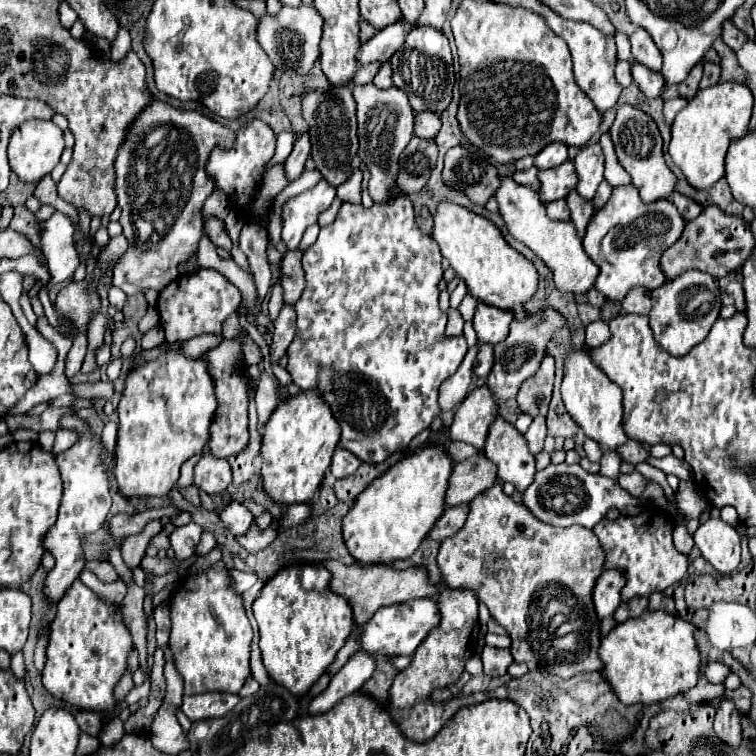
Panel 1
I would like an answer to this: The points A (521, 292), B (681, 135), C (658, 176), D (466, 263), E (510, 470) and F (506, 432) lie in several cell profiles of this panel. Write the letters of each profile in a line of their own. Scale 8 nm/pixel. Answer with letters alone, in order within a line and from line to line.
A D
B
C
E F

